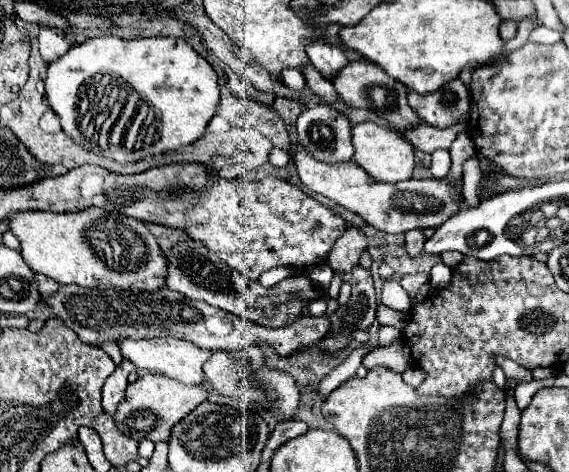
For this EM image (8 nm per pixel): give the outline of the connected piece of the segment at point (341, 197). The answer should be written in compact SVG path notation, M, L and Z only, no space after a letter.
M462 130L462 132L458 132L456 140L450 146L452 168L446 178L442 178L442 180L434 180L434 178L414 180L412 178L412 180L404 180L404 182L396 182L396 184L380 184L378 180L372 180L372 176L368 176L356 162L320 164L318 160L312 160L312 156L308 156L308 152L304 152L304 148L300 148L300 146L294 148L294 162L298 168L300 180L308 190L318 192L318 194L334 200L336 204L356 212L358 216L362 216L370 226L374 226L380 232L406 234L416 228L422 228L422 230L438 228L442 222L446 222L448 218L452 218L460 212L460 208L462 208L460 186L462 186L462 178L464 178L464 162L472 154L474 154L472 138L468 136L466 130Z

